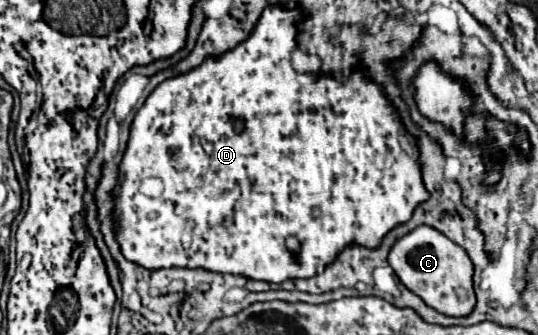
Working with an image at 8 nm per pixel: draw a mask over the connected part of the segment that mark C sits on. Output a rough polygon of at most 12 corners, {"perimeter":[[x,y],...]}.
{"perimeter":[[433,227],[389,255],[399,281],[449,317],[473,313],[473,263]]}

